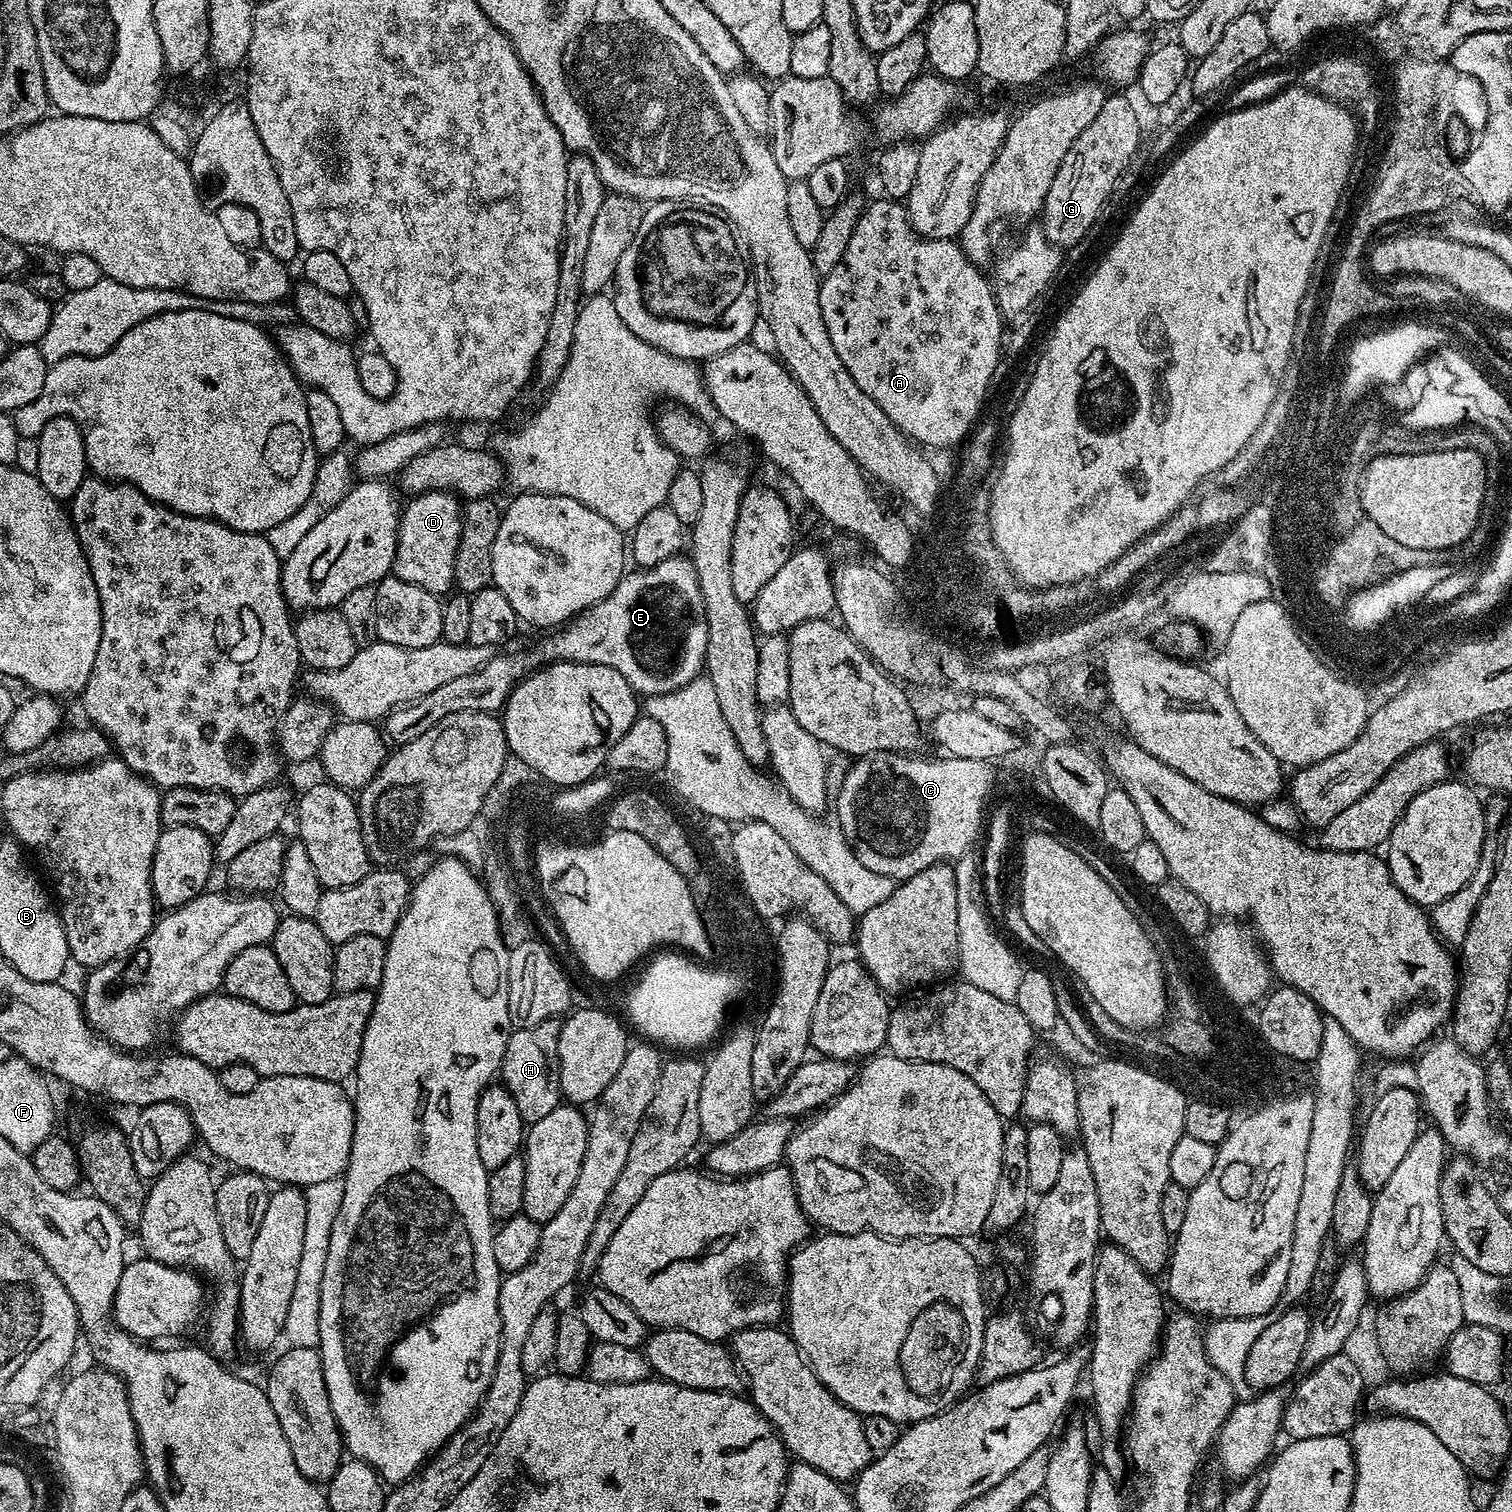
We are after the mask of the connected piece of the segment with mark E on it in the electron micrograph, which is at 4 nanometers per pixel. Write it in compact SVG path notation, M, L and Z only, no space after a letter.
M683 555L671 556L666 562L658 562L653 568L625 571L620 577L618 586L614 586L611 594L594 606L585 608L578 616L573 616L559 630L553 631L541 644L528 648L525 652L516 652L513 656L493 655L491 662L474 674L462 674L462 678L454 678L454 682L446 682L438 686L426 698L418 698L414 702L404 704L389 712L383 721L382 728L387 739L399 746L426 734L430 726L442 722L446 714L455 712L490 712L499 713L503 709L508 695L525 676L537 671L541 666L567 662L569 664L597 664L610 666L630 682L630 686L641 697L661 696L688 683L705 671L708 659L708 615L704 609L704 599L700 589L700 576L696 572L695 563Z

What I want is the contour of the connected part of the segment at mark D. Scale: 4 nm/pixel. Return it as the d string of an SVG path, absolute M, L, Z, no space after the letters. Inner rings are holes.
M424 492L420 496L411 497L403 505L400 515L396 557L392 563L391 575L402 578L402 582L414 582L414 586L422 586L422 590L430 590L434 595L443 597L449 591L447 588L453 587L456 578L456 551L460 541L461 523L462 504L452 493Z

